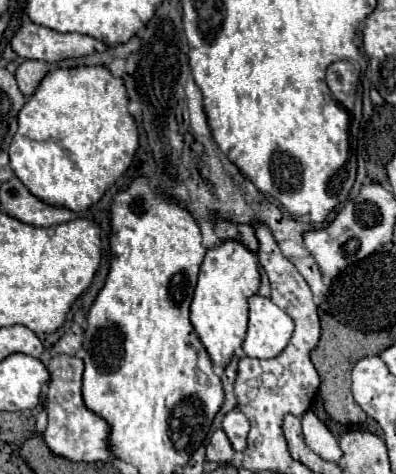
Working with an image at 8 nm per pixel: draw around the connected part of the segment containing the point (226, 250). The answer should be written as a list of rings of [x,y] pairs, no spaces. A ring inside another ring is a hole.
[[[226,240],[222,246],[206,252],[206,258],[200,266],[194,298],[190,304],[190,322],[214,366],[226,368],[234,352],[242,346],[248,326],[248,298],[258,292],[258,286],[258,258],[240,242]]]

